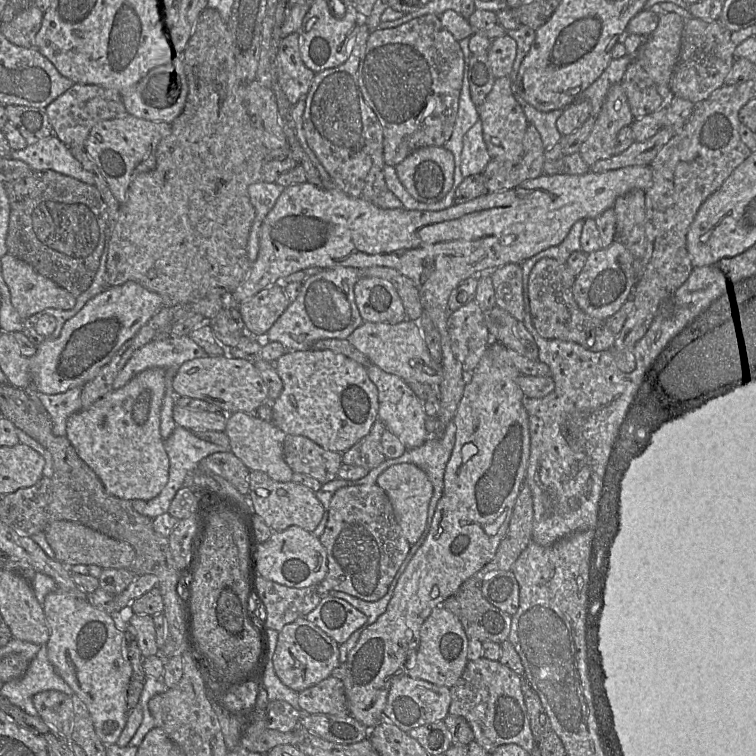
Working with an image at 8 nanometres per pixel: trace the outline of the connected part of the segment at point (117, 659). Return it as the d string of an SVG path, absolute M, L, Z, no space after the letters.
M58 588L46 595L42 608L49 628L49 639L46 644L49 662L85 704L99 740L104 745L116 744L127 722L126 700L132 675L126 651L126 631L117 628L111 615L95 608L87 599L72 597Z

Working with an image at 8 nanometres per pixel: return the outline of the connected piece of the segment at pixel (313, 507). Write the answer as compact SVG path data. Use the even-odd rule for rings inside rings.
M250 471L248 475L249 492L246 503L248 508L259 516L272 532L280 532L290 526L298 526L308 532L313 532L320 523L324 508L316 498L314 491L308 487L289 482L277 482L261 471ZM264 488L269 491L267 497L259 497L256 490Z

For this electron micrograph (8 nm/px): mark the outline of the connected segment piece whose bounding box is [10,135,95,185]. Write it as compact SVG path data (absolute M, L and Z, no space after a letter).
M56 135L28 145L24 150L11 151L10 158L28 164L33 172L53 170L94 185L93 176L73 156L71 149Z

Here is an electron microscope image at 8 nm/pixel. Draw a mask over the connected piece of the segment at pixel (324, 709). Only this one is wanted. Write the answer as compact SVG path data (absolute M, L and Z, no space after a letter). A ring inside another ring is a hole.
M329 676L298 693L302 712L309 714L348 714L343 681Z

